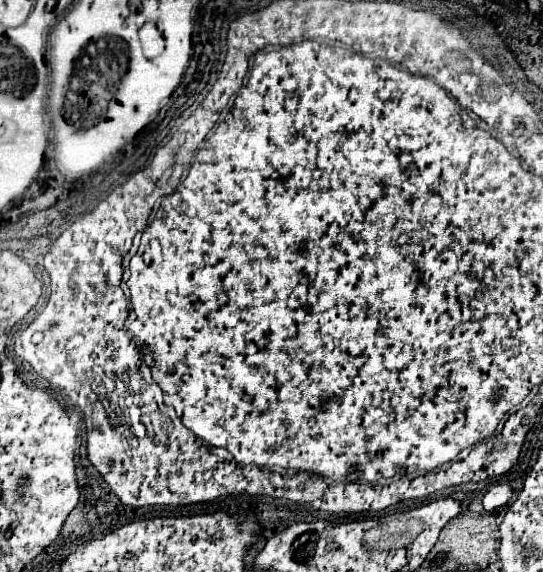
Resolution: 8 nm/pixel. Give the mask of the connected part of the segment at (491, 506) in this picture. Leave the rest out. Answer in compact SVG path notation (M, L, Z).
M496 484L484 494L484 510L492 512L502 508L512 498L512 488L508 484Z

